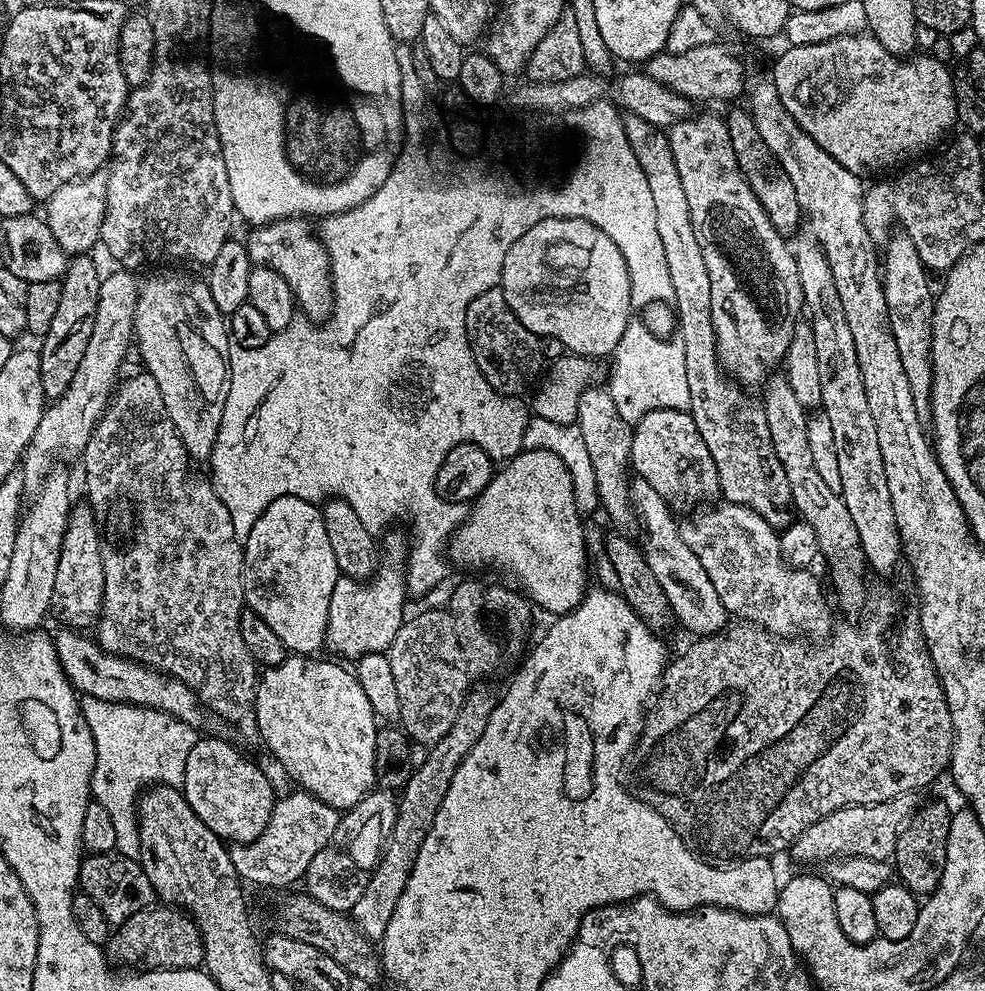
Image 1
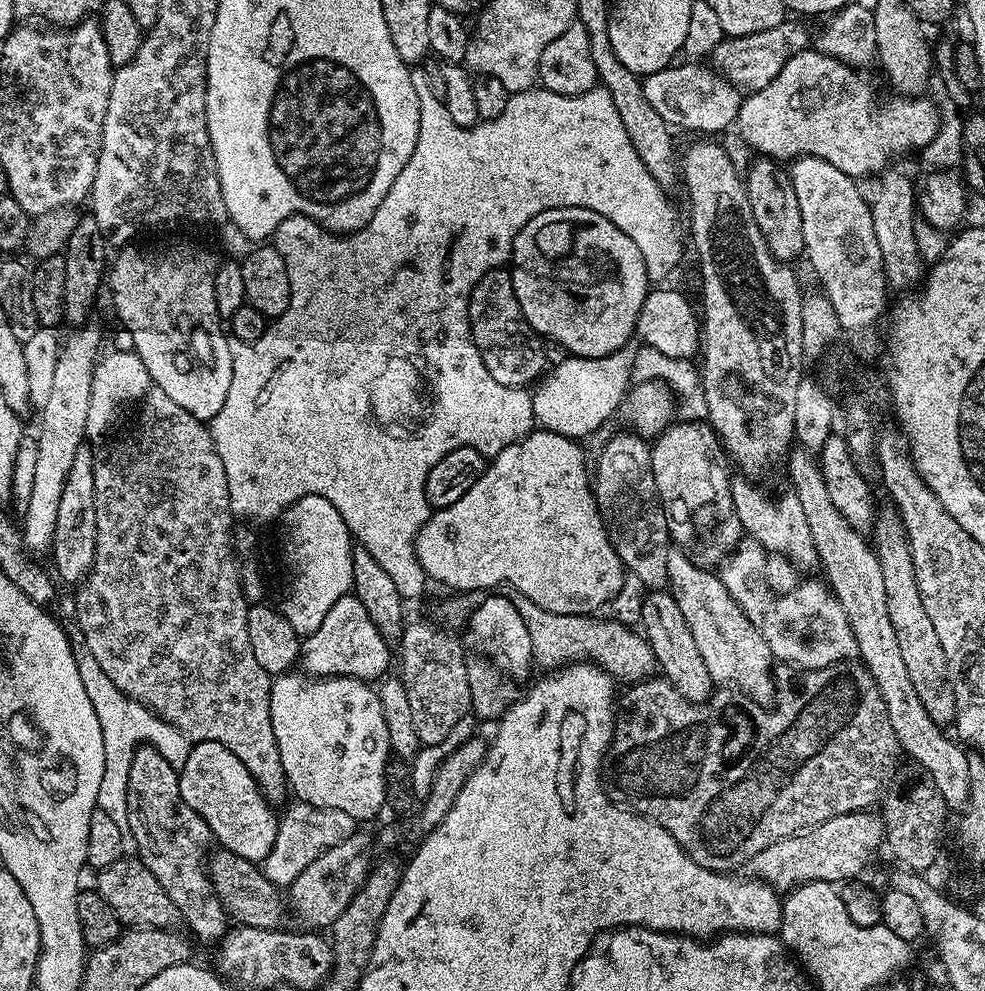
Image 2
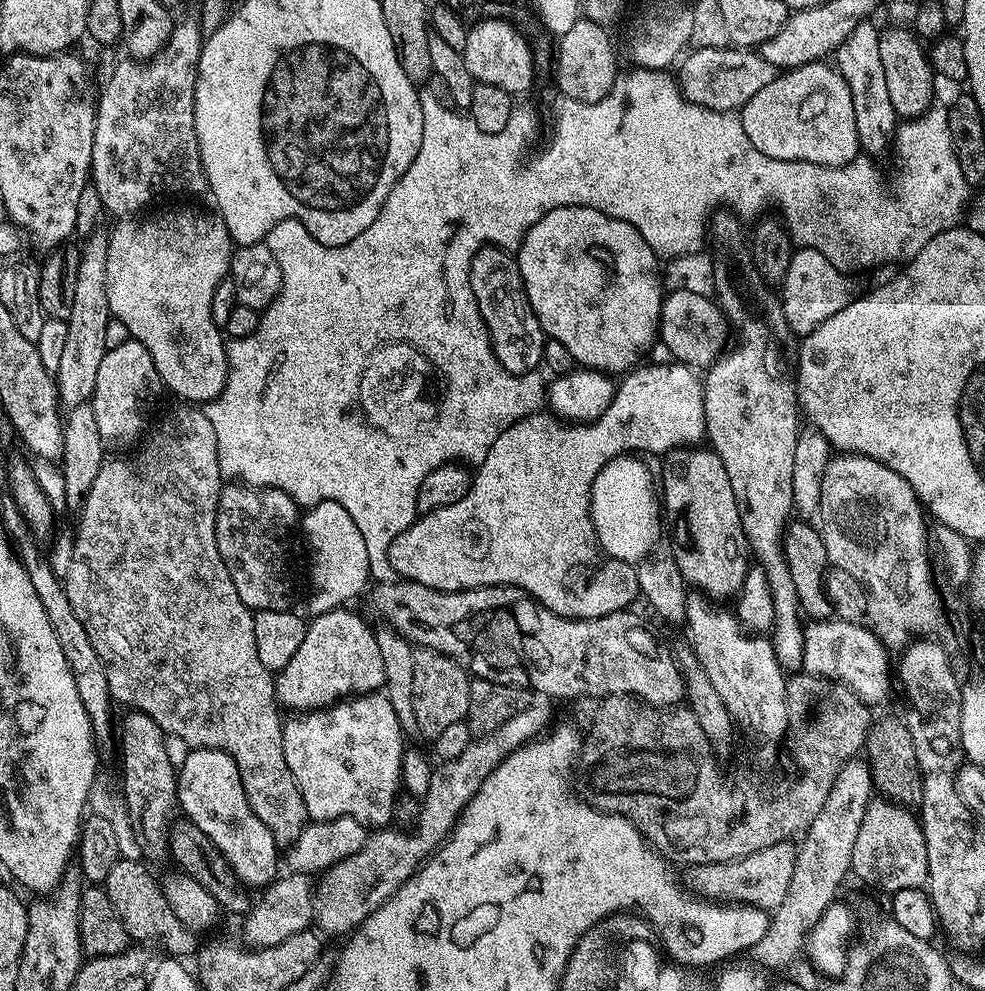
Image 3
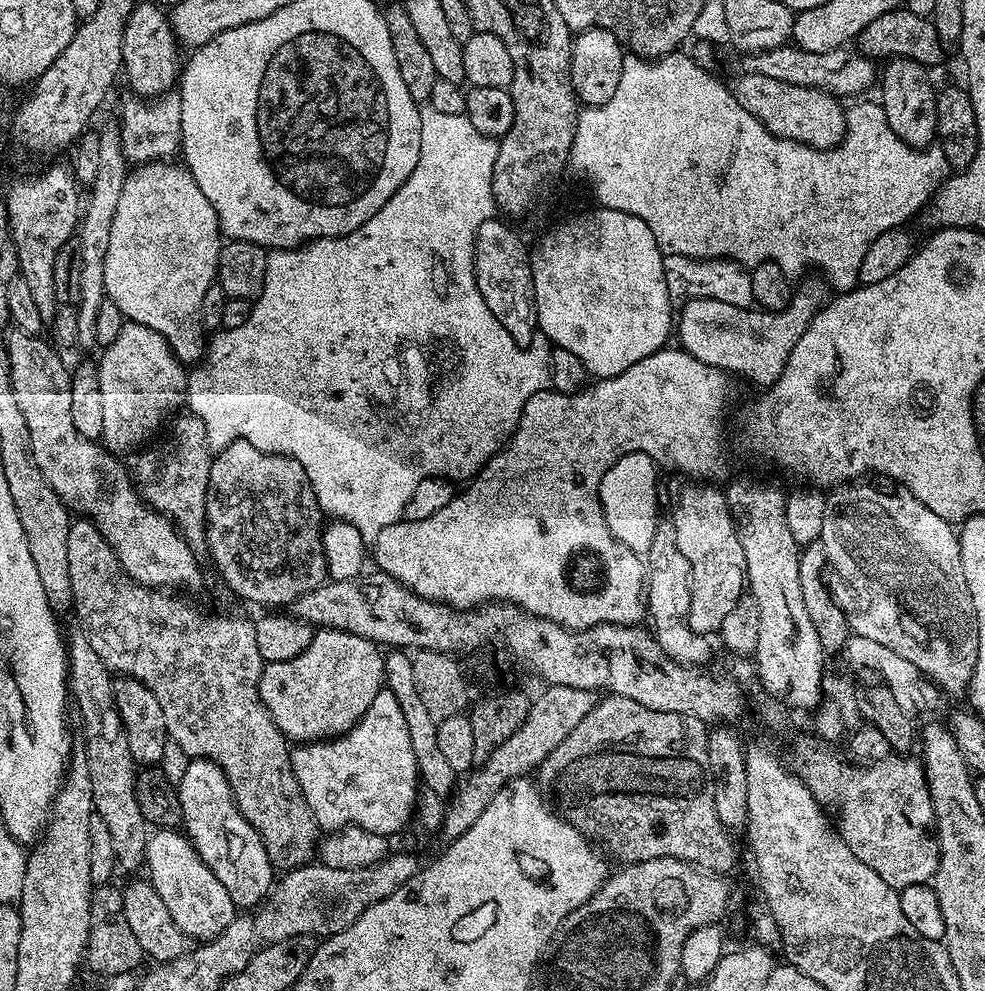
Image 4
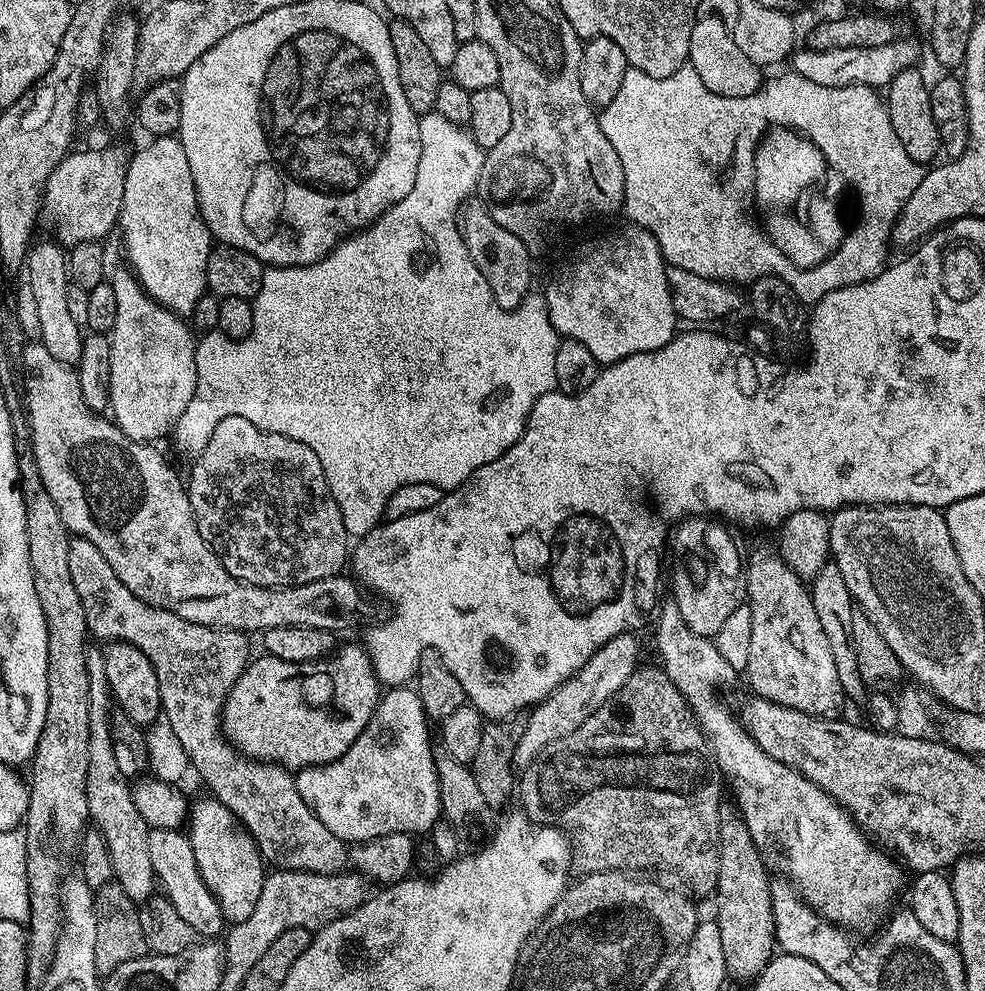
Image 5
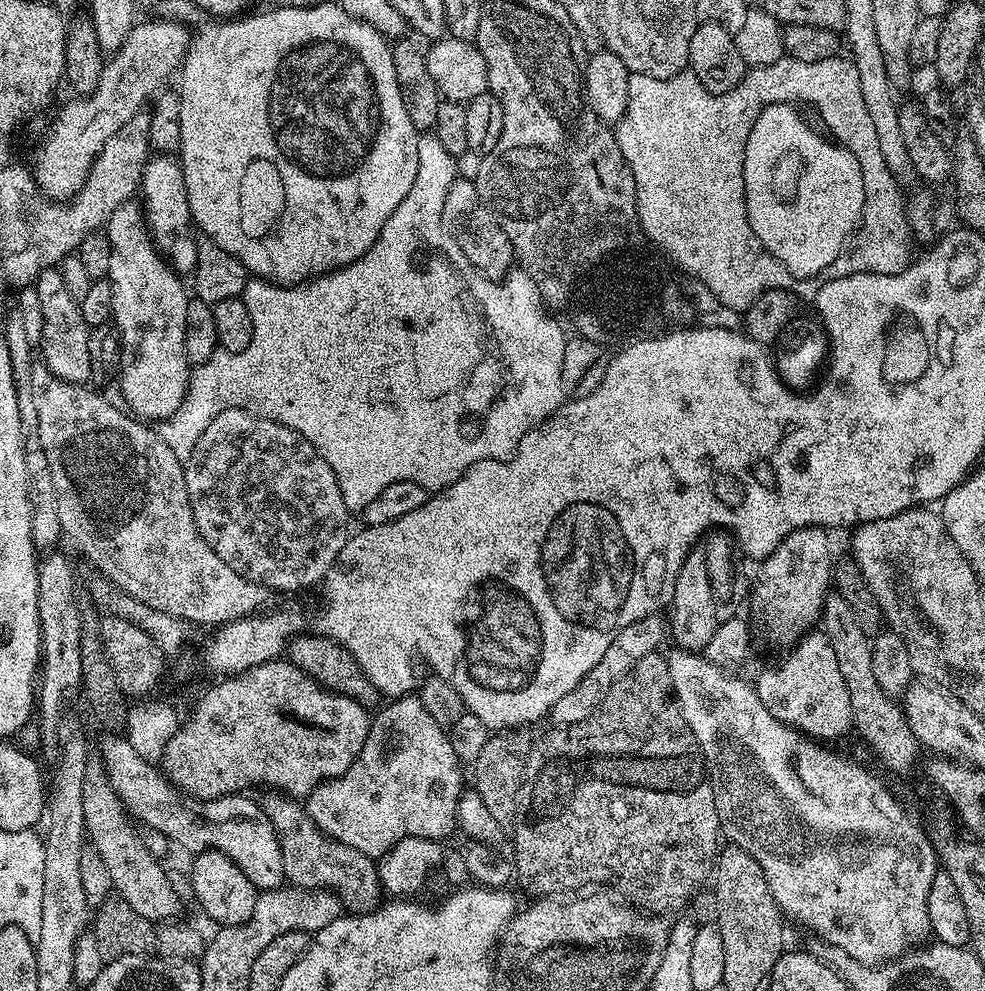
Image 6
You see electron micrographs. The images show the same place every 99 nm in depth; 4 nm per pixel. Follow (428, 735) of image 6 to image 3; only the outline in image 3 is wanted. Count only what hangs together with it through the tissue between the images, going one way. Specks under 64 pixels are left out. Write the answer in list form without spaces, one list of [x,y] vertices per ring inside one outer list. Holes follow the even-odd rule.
[[[377,690],[355,698],[337,702],[324,710],[300,714],[297,720],[283,721],[282,750],[286,750],[286,766],[302,790],[302,802],[308,811],[309,821],[333,820],[349,816],[372,830],[391,825],[395,800],[401,791],[400,767],[406,751],[406,733],[400,728],[398,714],[390,706],[383,691]]]

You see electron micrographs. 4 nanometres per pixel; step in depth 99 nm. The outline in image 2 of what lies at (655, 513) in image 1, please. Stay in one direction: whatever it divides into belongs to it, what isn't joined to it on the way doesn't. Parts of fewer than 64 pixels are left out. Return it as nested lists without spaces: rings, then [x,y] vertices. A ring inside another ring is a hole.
[[[678,550],[669,551],[666,570],[667,587],[674,602],[678,602],[678,607],[686,617],[686,626],[690,626],[690,634],[694,634],[694,643],[702,654],[702,662],[706,662],[706,670],[710,670],[713,685],[731,690],[751,703],[771,705],[774,700],[772,651],[770,646],[766,646],[766,638],[762,638],[762,634],[750,622],[750,618],[746,618],[744,611],[734,602],[719,575],[690,562]]]

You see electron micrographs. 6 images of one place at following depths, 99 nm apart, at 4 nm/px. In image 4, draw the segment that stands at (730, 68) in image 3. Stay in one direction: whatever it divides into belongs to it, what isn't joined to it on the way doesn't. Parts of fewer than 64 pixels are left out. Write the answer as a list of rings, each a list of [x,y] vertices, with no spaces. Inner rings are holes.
[[[786,43],[780,48],[745,55],[743,67],[766,78],[778,78],[778,82],[790,82],[794,86],[807,88],[823,88],[837,98],[845,98],[844,96],[856,96],[859,92],[866,91],[878,80],[878,68],[872,65],[875,64],[873,57],[863,54],[851,56],[848,51],[847,47],[843,47],[829,52],[810,52]]]

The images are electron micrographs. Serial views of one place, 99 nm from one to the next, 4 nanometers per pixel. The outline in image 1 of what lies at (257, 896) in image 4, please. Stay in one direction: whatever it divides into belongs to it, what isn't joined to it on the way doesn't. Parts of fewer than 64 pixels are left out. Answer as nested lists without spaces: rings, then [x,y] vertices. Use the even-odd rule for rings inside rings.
[[[204,738],[187,749],[182,791],[186,802],[214,830],[214,834],[232,844],[254,842],[266,830],[277,793],[272,793],[268,776],[252,760],[247,760],[232,744],[220,738]],[[193,747],[193,748],[192,748]]]

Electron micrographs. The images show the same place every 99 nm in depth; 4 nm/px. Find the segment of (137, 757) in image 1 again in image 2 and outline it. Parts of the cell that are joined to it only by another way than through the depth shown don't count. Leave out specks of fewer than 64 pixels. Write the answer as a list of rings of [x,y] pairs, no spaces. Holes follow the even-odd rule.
[[[103,678],[89,679],[84,685],[86,694],[90,694],[90,702],[94,706],[94,714],[98,714],[98,722],[102,722],[102,746],[106,746],[106,770],[102,770],[102,786],[98,786],[96,807],[106,810],[106,814],[118,825],[122,837],[122,850],[125,854],[135,853],[136,843],[128,821],[126,794],[130,778],[130,762],[137,748],[151,746],[170,762],[170,766],[180,769],[186,762],[190,742],[172,724],[167,724],[160,716],[155,716],[144,704],[134,698],[122,694],[114,682]]]

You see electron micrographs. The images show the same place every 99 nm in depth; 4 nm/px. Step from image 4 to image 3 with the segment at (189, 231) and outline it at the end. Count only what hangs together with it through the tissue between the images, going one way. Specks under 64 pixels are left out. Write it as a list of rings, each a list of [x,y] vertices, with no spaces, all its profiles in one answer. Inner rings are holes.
[[[196,208],[160,212],[157,216],[146,217],[141,224],[120,224],[111,229],[108,237],[110,254],[106,254],[106,286],[112,316],[126,326],[131,339],[150,350],[161,385],[181,396],[184,402],[215,400],[228,377],[226,336],[221,325],[212,321],[210,302],[214,290],[218,290],[218,282],[229,275],[234,245],[224,217],[209,212],[199,212]]]

